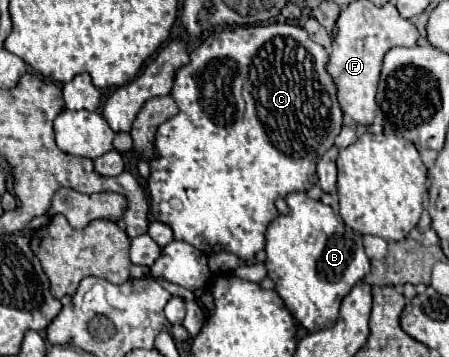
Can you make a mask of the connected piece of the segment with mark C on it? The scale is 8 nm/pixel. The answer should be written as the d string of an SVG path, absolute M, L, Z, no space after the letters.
M256 24L256 26L234 26L224 28L222 32L216 32L208 36L196 50L190 52L190 64L180 68L176 74L176 82L172 88L172 98L178 102L180 112L164 122L156 132L156 158L150 162L150 180L148 180L148 192L150 192L150 212L154 220L164 222L172 228L176 240L184 240L198 250L204 250L206 254L216 252L232 252L240 258L254 258L256 252L264 250L266 244L266 228L272 222L272 218L278 216L276 212L276 198L284 198L290 192L302 192L310 190L318 178L316 178L316 160L334 146L334 138L340 134L342 128L342 110L338 106L336 98L336 84L332 76L326 70L326 64L330 60L330 54L310 40L304 28L292 26L292 24Z

